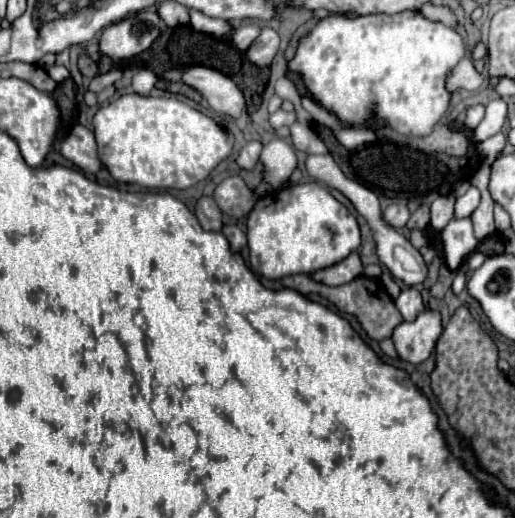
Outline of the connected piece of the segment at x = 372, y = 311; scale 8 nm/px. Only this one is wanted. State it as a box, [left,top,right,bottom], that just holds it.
[314,277,402,341]

